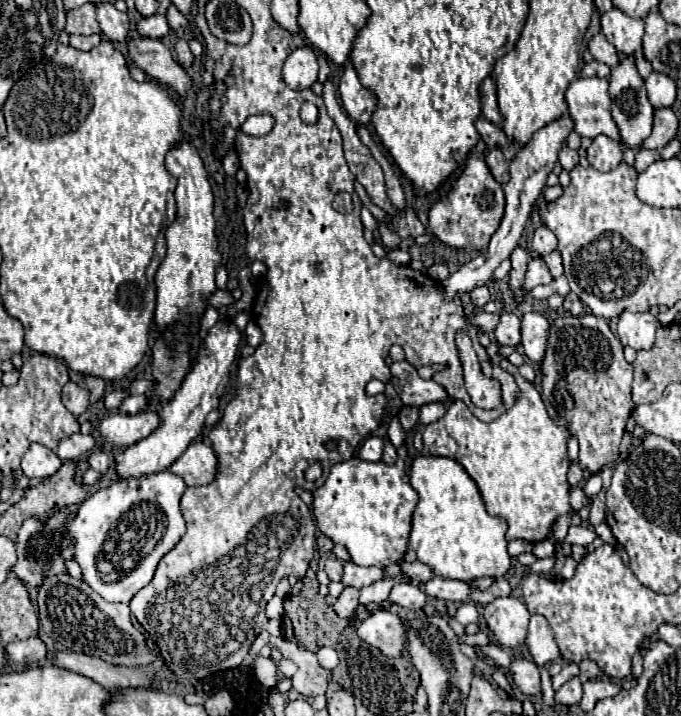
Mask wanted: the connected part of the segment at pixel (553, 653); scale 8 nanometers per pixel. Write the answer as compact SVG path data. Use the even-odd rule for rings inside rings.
M531 615L525 645L539 669L559 657L559 649L553 639L553 633L549 629L549 623L541 615Z

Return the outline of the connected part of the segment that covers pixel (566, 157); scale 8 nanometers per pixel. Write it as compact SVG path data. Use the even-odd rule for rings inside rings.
M567 145L559 151L559 163L563 165L563 169L565 171L571 171L577 163L579 163L579 155L577 155L577 151L573 151L573 149L569 149Z

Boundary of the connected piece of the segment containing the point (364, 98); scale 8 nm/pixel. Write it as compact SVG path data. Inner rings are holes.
M353 65L345 67L345 73L339 83L339 95L341 95L341 103L347 111L347 115L353 121L357 121L359 125L369 125L369 121L375 113L375 107L377 107L377 99L371 89L363 87L359 83L359 77L357 77Z

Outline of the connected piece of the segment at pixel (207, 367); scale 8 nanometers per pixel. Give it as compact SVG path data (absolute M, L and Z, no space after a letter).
M219 319L215 327L209 329L203 347L197 353L197 363L183 379L181 389L173 395L171 403L165 405L159 413L161 425L157 431L153 431L149 437L137 441L135 445L127 447L123 453L115 457L117 473L121 477L139 477L143 473L159 473L167 469L185 449L187 445L201 433L205 417L209 411L217 409L219 395L225 391L225 385L229 381L229 373L233 371L233 361L237 357L237 345L239 345L241 333L237 325L229 319Z

